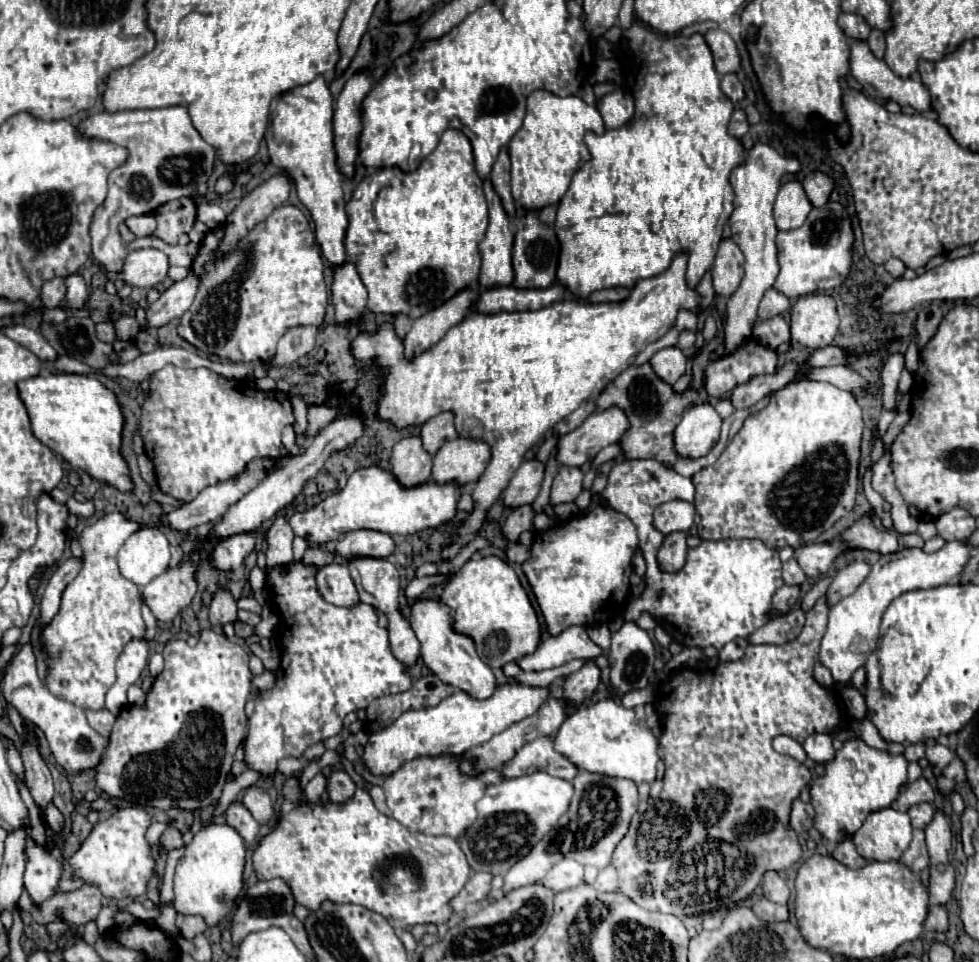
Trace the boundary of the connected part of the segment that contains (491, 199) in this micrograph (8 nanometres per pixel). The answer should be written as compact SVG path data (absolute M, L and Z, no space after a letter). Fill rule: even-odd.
M484 180L484 194L490 212L490 224L484 240L480 242L482 254L482 270L480 270L480 286L510 286L514 280L512 272L512 242L514 234L510 230L510 218L492 188L490 180Z

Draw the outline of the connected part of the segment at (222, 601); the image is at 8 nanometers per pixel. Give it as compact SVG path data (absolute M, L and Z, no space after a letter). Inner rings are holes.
M218 590L210 604L210 622L214 626L224 626L228 622L236 622L236 602L230 592Z

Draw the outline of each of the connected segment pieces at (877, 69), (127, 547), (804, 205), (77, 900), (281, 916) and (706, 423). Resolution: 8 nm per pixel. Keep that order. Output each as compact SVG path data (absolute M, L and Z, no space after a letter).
M852 40L852 48L850 48L850 74L862 84L862 88L866 88L866 92L882 102L888 102L888 100L894 100L898 102L900 106L912 106L914 110L918 112L924 112L924 110L930 110L930 94L926 90L926 86L918 80L912 80L912 78L902 78L902 76L896 76L888 64L884 60L876 60L868 48L866 42L858 42L858 40Z
M142 528L118 552L120 574L140 588L160 576L168 568L168 562L170 546L160 528Z
M786 182L774 202L774 220L778 230L794 230L804 224L812 210L800 182Z
M86 884L74 892L58 892L52 900L44 902L42 906L34 906L24 892L20 898L20 908L28 910L34 920L40 924L48 924L56 918L64 918L76 926L86 924L98 916L102 892L96 884Z
M274 878L274 880L266 880L266 882L258 882L258 884L250 886L246 890L246 896L238 904L238 910L234 912L232 940L238 944L250 932L258 932L258 930L266 930L270 926L278 926L278 928L282 928L284 932L290 934L294 944L308 944L308 934L306 934L304 924L292 914L294 904L296 904L294 894L292 894L290 886L282 878Z
M708 402L688 408L674 430L676 454L680 454L682 458L706 456L718 442L720 424L722 418Z

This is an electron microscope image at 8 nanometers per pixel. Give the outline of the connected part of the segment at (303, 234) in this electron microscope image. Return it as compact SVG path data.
M280 206L276 208L262 224L258 224L244 240L240 240L236 252L224 256L222 260L214 260L212 252L220 242L220 232L212 230L200 242L200 254L196 256L194 270L202 278L200 292L192 308L180 319L178 334L206 354L216 354L222 360L230 362L268 362L276 352L276 344L280 336L300 324L322 326L326 306L328 306L328 290L324 282L324 264L320 258L320 250L316 248L316 238L310 230L306 216L296 206Z

